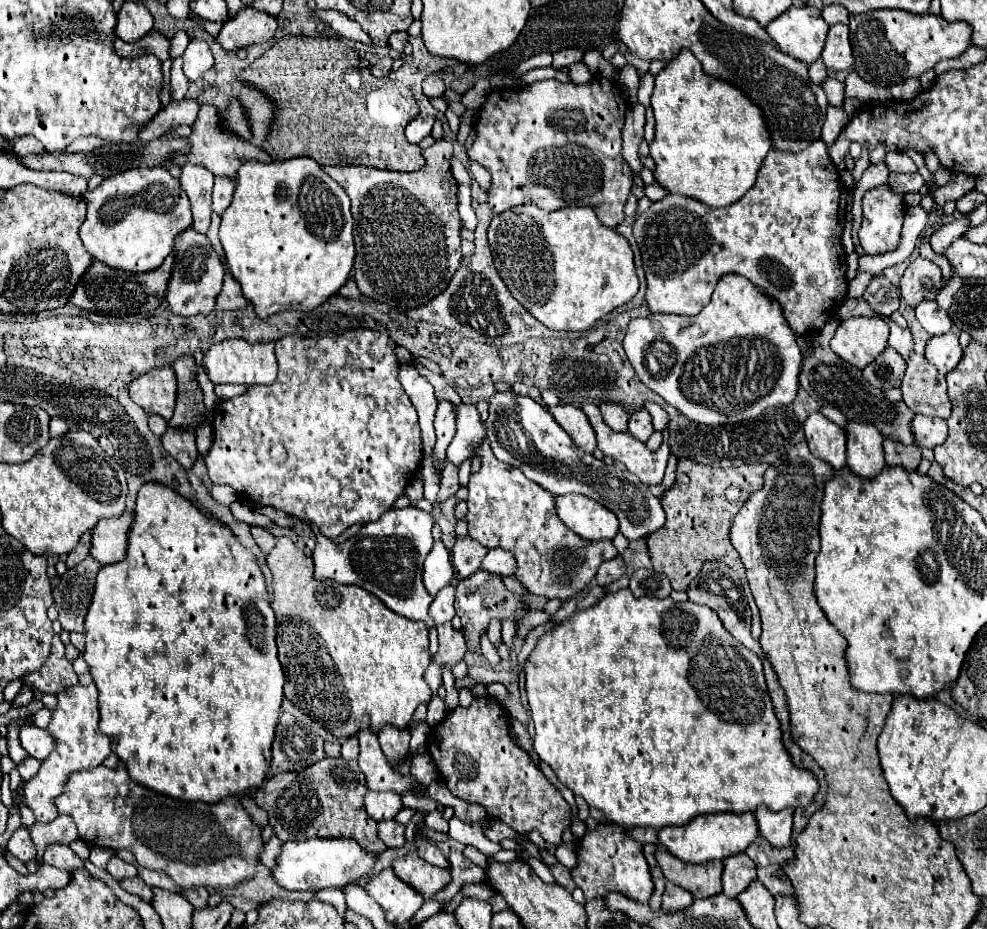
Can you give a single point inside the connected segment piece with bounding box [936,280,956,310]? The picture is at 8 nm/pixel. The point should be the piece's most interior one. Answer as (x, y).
(944, 298)

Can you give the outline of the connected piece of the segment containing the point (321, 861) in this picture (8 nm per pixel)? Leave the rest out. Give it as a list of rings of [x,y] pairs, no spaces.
[[[312,838],[304,842],[286,842],[278,858],[278,866],[272,870],[276,882],[286,890],[324,890],[344,888],[346,884],[360,882],[362,876],[374,870],[378,856],[376,852],[364,852],[356,840],[348,838]]]

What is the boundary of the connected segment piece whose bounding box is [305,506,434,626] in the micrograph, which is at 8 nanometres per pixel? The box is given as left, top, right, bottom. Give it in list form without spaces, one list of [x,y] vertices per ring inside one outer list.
[[[416,506],[388,510],[384,516],[380,516],[380,520],[364,524],[356,536],[352,536],[342,544],[324,538],[315,524],[305,522],[318,541],[314,548],[316,578],[330,578],[340,584],[360,586],[378,596],[392,612],[408,620],[422,620],[430,626],[432,618],[428,616],[428,608],[432,604],[432,596],[428,594],[422,582],[424,556],[428,556],[434,544],[432,538],[434,520],[428,512]]]

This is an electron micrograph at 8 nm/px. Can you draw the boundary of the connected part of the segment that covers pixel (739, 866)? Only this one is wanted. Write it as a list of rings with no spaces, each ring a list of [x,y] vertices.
[[[742,852],[738,856],[730,856],[724,860],[722,872],[722,892],[728,898],[736,898],[740,892],[748,888],[756,880],[756,866],[754,862]]]

